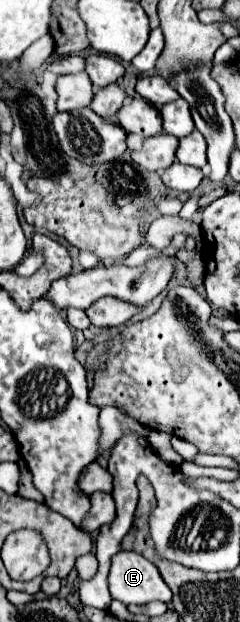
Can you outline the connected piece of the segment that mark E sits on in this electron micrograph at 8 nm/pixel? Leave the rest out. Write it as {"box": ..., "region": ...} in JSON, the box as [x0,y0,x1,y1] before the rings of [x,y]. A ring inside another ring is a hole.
{"box":[108,551,172,605],"region":[[[120,551],[112,557],[108,583],[112,599],[126,605],[146,605],[150,601],[170,603],[172,599],[172,591],[164,583],[160,571],[136,551]]]}

